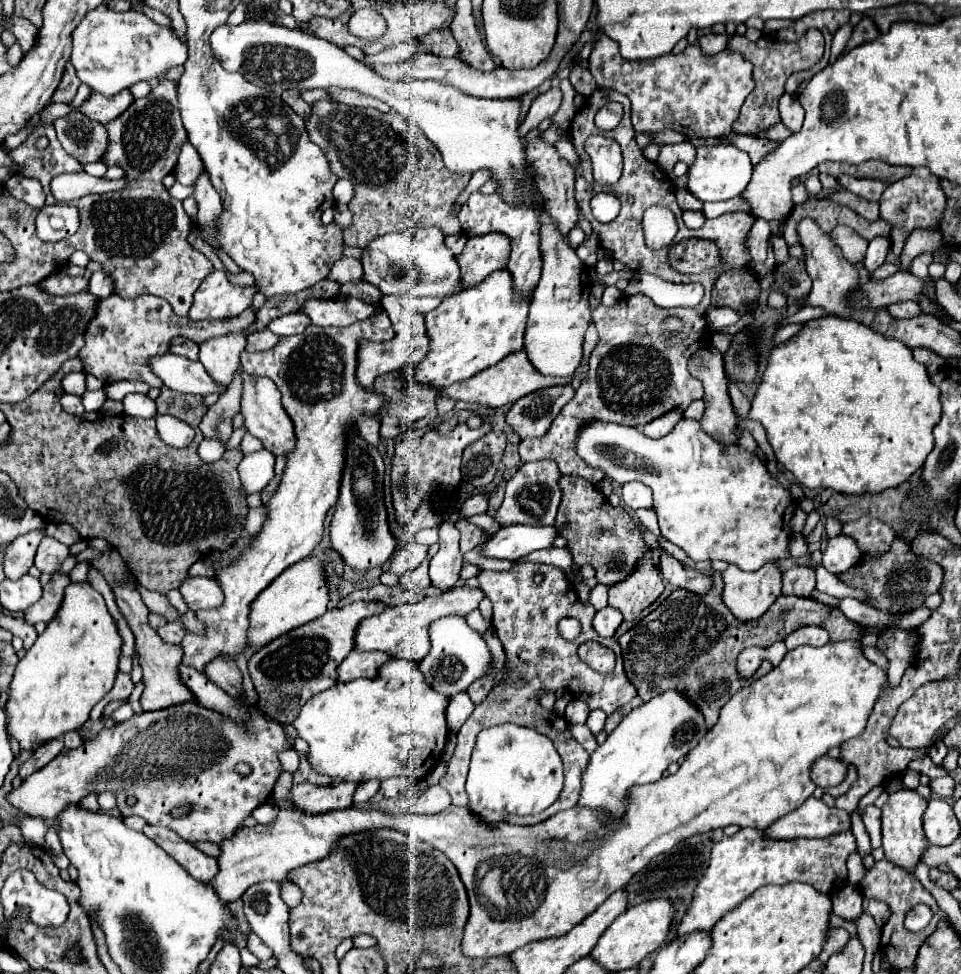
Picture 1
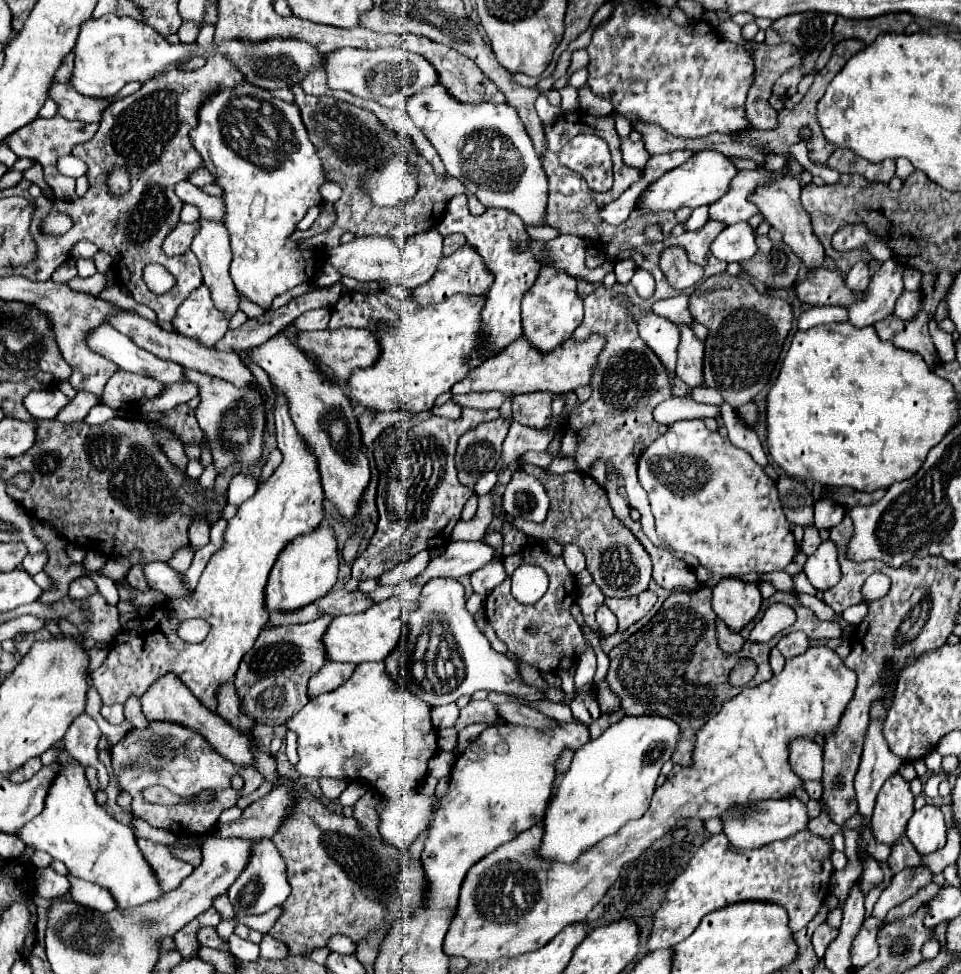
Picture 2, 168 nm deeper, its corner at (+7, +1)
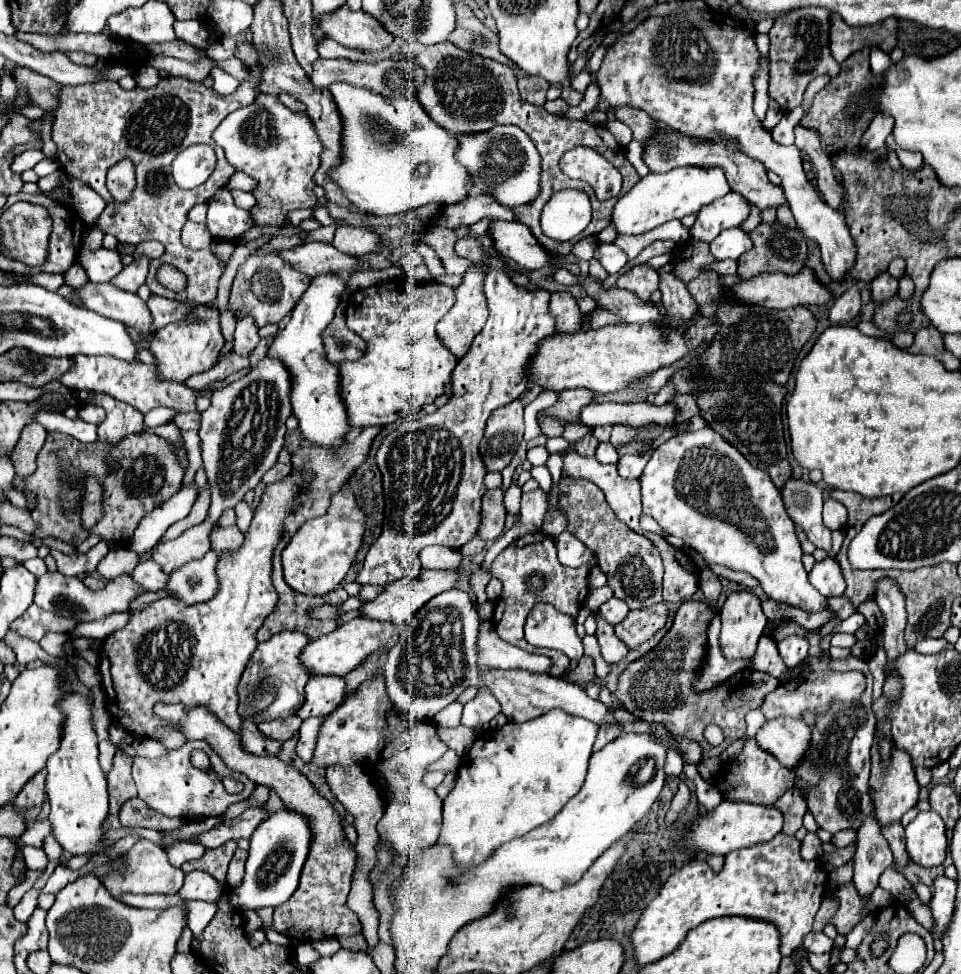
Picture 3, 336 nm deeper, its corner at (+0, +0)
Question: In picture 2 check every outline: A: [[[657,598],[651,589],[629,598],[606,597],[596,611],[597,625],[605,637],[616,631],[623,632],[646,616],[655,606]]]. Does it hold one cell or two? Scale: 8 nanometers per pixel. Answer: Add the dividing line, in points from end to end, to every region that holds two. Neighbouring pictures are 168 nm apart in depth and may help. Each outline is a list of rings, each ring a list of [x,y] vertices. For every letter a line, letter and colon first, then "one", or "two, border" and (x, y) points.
A: two, border (604, 602), (617, 620), (616, 630)

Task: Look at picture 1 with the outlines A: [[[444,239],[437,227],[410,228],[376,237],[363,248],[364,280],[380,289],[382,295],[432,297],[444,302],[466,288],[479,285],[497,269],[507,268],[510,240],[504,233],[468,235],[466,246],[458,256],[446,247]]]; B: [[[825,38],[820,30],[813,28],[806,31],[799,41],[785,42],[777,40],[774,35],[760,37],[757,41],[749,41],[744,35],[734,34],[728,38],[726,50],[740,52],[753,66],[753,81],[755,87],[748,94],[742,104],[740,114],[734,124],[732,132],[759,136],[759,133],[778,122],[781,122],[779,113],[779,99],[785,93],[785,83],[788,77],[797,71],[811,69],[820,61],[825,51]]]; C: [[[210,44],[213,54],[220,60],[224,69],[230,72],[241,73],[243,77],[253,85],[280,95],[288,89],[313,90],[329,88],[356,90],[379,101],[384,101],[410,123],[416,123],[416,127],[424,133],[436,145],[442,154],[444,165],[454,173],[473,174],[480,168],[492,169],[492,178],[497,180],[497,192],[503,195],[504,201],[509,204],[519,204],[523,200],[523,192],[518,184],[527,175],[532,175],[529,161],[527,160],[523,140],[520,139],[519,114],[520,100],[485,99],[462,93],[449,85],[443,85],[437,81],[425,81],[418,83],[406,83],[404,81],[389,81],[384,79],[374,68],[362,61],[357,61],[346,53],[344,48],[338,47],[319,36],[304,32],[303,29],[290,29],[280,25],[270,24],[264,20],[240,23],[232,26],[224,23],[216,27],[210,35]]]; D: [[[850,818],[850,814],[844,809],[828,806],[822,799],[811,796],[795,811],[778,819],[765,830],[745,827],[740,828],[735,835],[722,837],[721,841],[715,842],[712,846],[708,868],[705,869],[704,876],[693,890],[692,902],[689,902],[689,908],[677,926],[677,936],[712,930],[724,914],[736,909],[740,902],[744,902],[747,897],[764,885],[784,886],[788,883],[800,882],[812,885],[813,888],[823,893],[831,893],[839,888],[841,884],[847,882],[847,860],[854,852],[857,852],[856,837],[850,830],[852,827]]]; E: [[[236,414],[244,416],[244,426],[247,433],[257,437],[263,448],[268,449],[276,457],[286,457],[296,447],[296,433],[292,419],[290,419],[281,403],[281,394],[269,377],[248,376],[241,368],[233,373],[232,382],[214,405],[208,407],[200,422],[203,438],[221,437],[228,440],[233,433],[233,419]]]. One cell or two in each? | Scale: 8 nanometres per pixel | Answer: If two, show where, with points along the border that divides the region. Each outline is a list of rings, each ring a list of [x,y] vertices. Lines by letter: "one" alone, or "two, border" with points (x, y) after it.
A: two, border (456, 256), (455, 261), (459, 266), (460, 280), (467, 287)
B: one
C: one
D: two, border (765, 830), (772, 838), (790, 839), (799, 837), (828, 837), (836, 833), (849, 831)
E: two, border (242, 372), (240, 375), (242, 379), (240, 395), (241, 413)

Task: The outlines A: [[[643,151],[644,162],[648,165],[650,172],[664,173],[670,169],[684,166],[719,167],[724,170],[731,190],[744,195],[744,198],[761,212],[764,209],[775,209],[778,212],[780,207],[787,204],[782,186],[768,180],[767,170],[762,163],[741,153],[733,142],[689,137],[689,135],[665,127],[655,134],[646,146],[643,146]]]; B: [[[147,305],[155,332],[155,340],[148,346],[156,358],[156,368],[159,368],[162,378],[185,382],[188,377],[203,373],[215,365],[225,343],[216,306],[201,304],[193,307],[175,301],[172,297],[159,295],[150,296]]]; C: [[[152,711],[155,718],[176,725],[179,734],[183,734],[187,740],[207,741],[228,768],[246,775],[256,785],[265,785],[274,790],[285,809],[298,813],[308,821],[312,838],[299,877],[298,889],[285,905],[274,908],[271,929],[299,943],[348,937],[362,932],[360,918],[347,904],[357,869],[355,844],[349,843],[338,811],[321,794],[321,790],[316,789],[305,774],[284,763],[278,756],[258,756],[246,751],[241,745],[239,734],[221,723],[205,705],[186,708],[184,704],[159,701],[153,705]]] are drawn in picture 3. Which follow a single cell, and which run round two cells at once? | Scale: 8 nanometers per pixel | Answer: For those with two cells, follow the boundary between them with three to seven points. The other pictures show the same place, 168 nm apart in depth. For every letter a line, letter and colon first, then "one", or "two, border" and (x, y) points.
A: one
B: two, border (193, 307), (182, 320), (172, 321), (154, 331)
C: one

